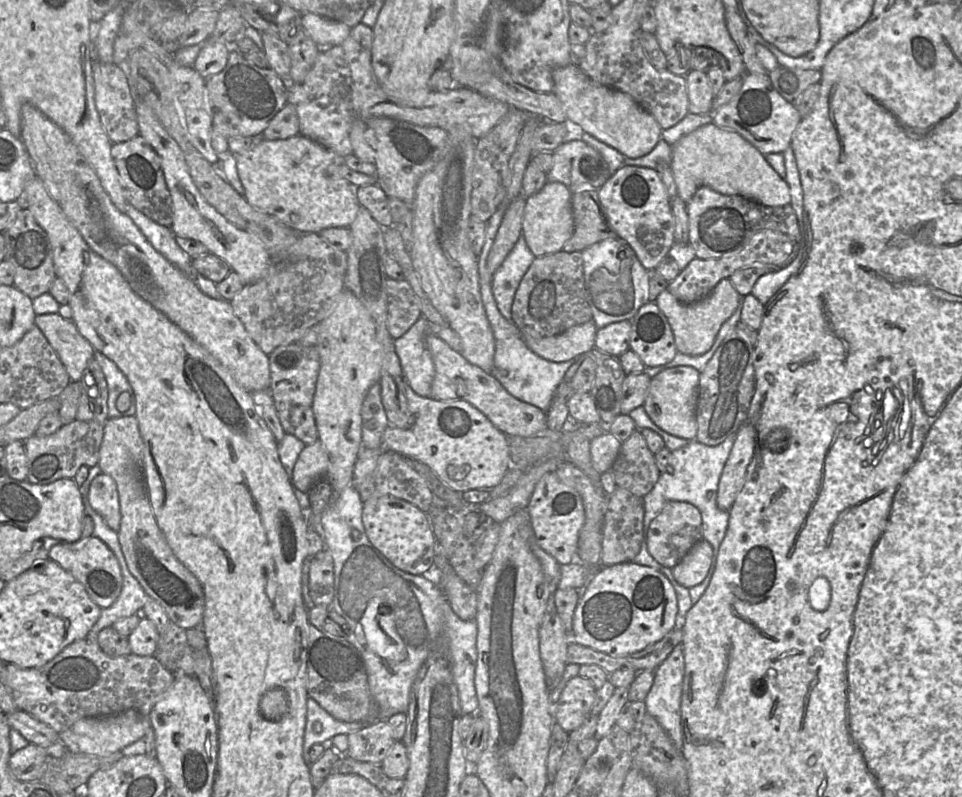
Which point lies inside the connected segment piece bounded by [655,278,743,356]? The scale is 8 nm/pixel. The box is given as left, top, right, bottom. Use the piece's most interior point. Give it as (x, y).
(695, 326)

